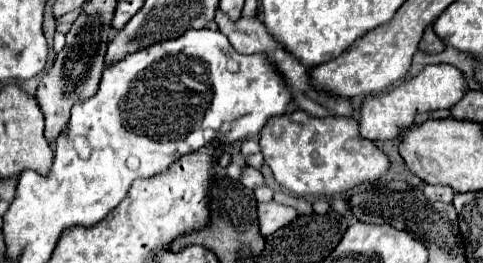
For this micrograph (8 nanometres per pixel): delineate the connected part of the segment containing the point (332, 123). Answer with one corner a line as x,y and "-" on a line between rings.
303,111
273,117
261,129
261,153
277,183
297,197
335,197
361,183
375,183
391,167
389,157
361,137
353,117
311,117

